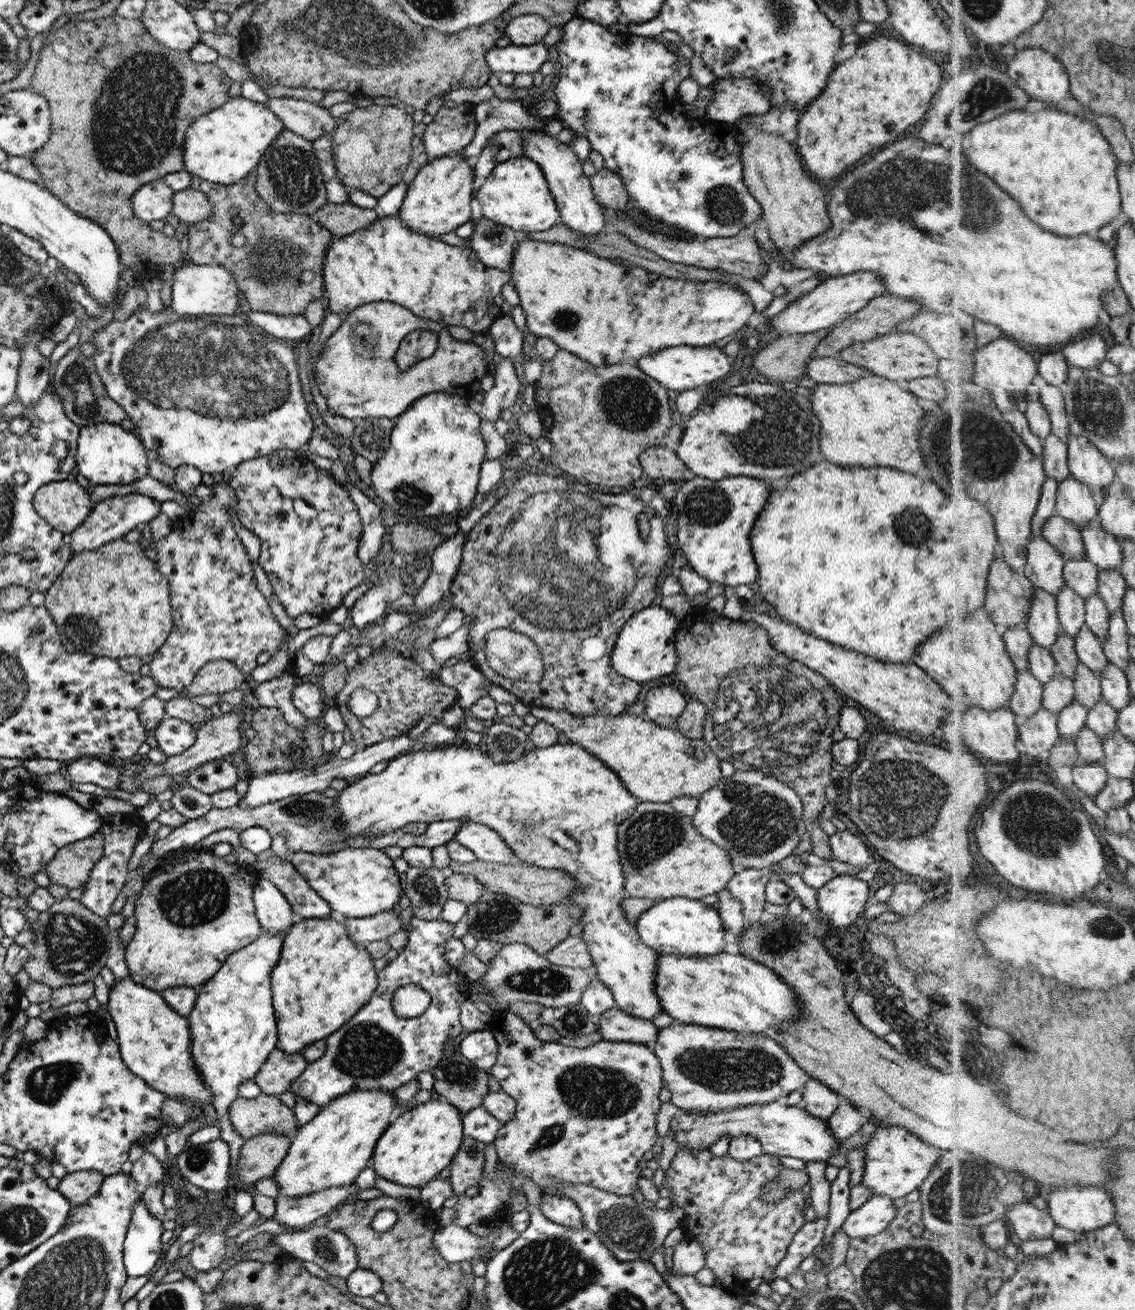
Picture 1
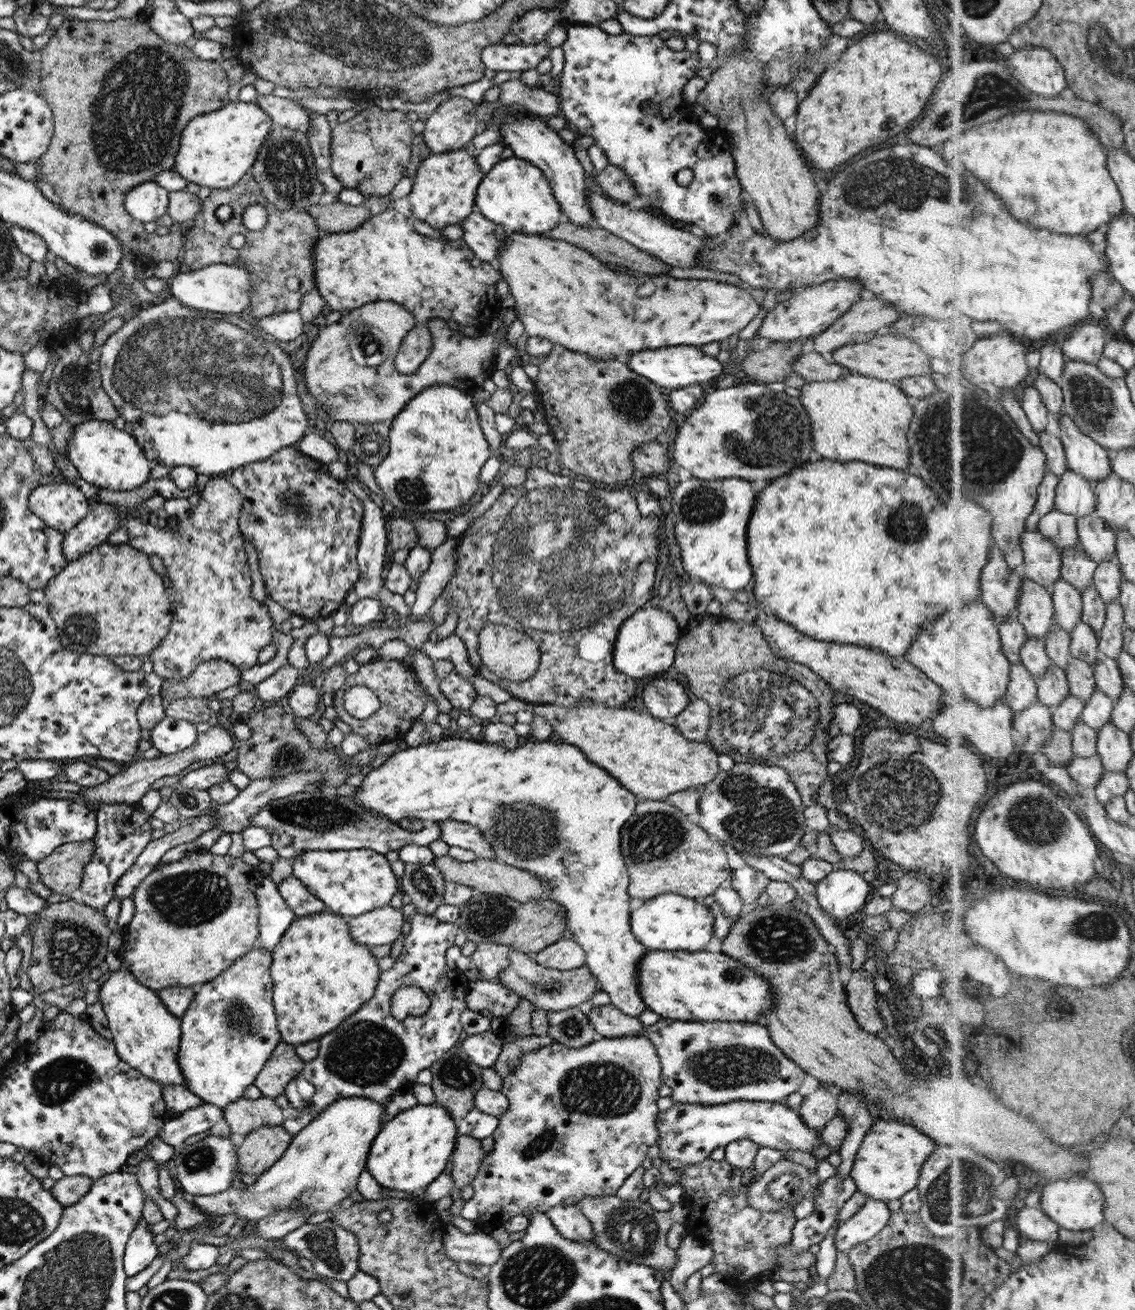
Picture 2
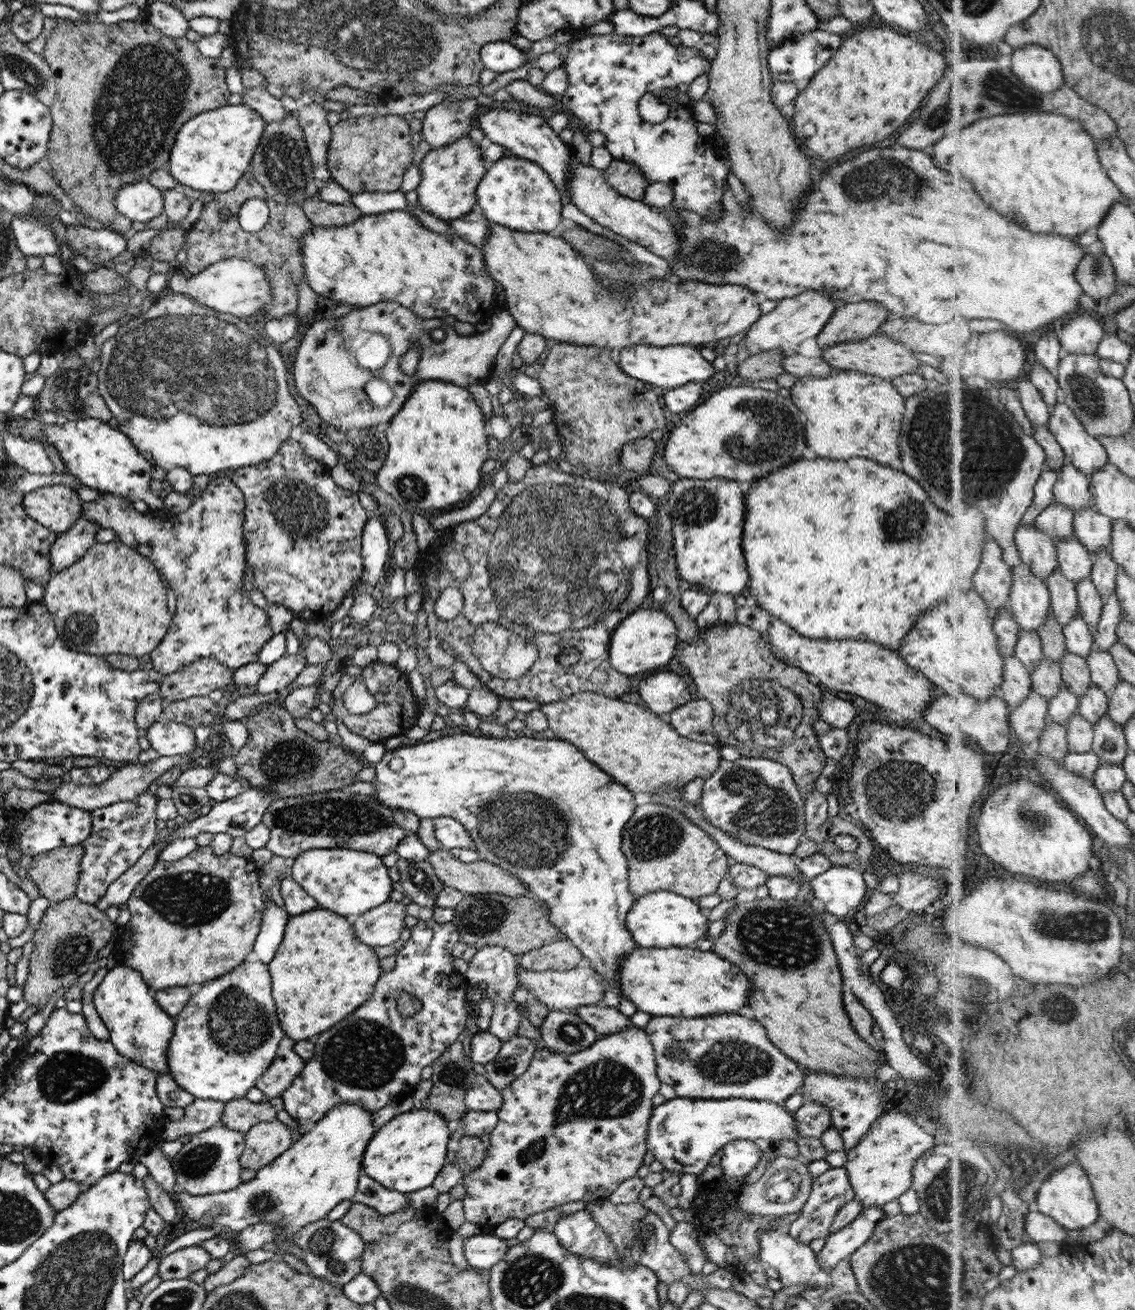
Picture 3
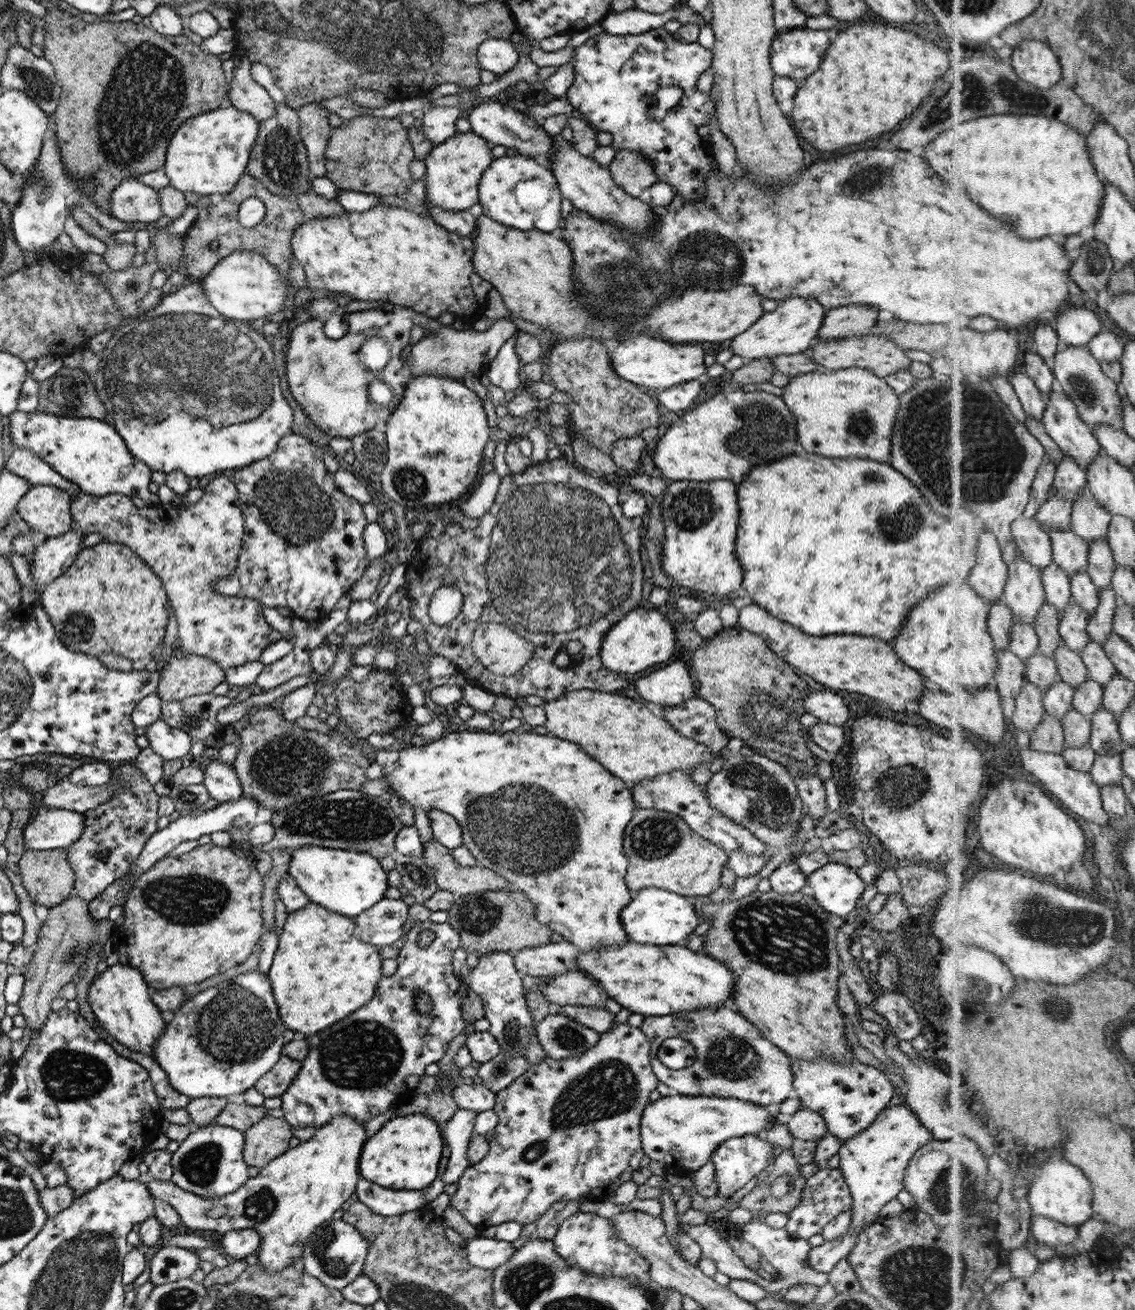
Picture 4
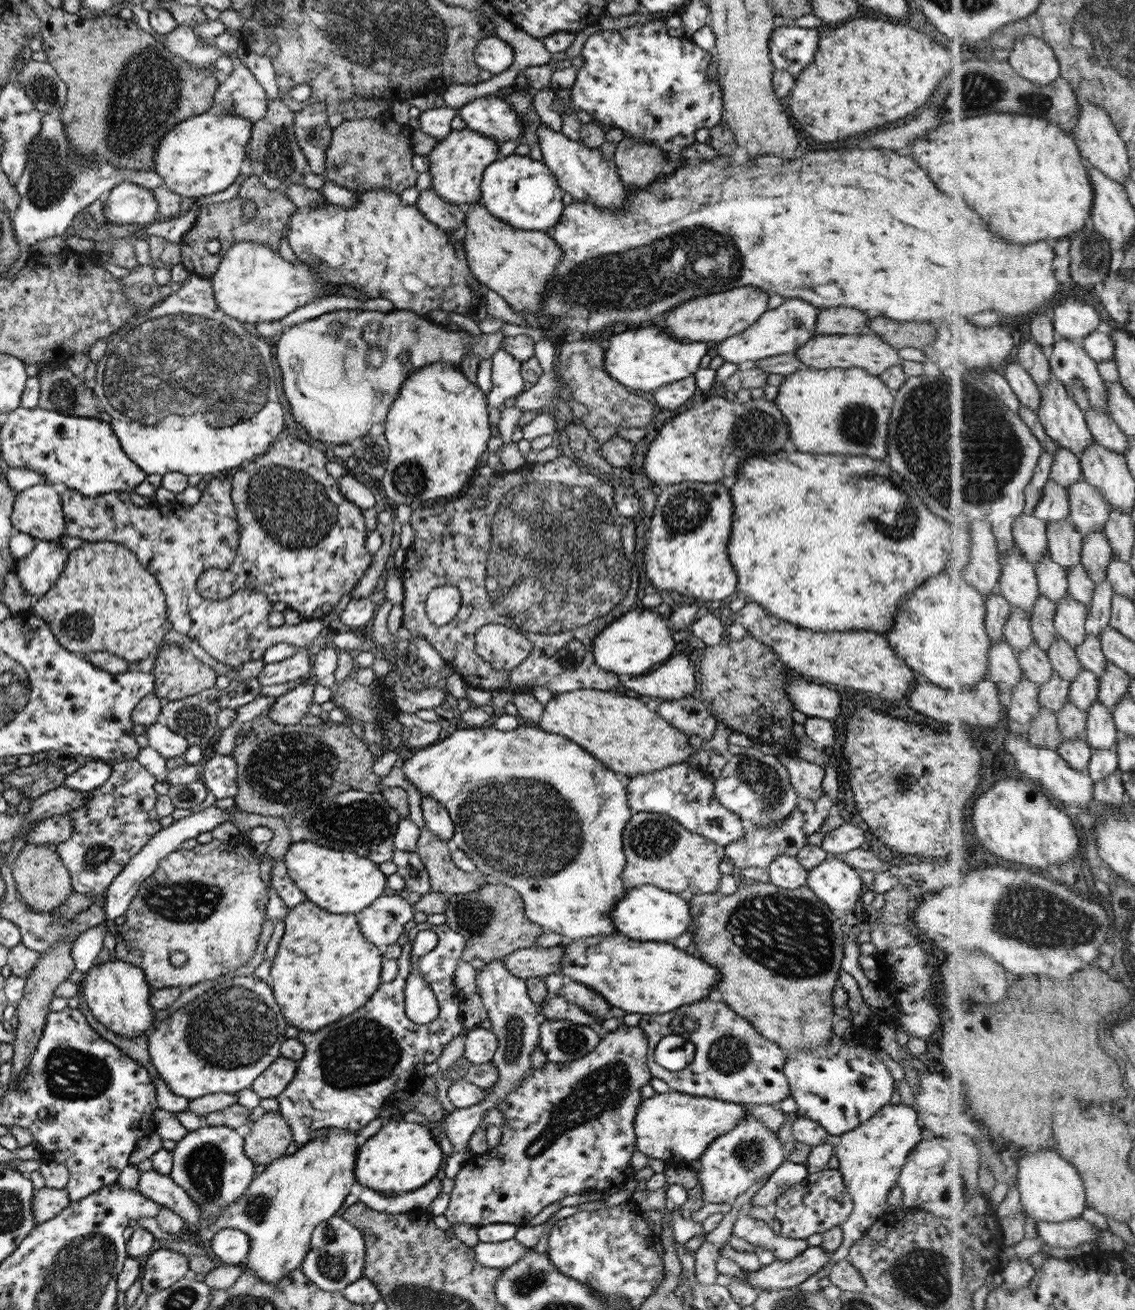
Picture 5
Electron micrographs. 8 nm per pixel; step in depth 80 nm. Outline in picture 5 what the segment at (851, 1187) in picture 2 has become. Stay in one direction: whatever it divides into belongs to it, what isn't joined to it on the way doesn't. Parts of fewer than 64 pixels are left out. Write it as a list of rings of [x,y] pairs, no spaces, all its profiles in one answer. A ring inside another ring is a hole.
[[[825,1169],[808,1174],[802,1181],[787,1187],[770,1211],[779,1220],[781,1236],[806,1240],[811,1234],[821,1234],[832,1226],[841,1226],[852,1211],[852,1198],[846,1191],[841,1174],[837,1170]]]

